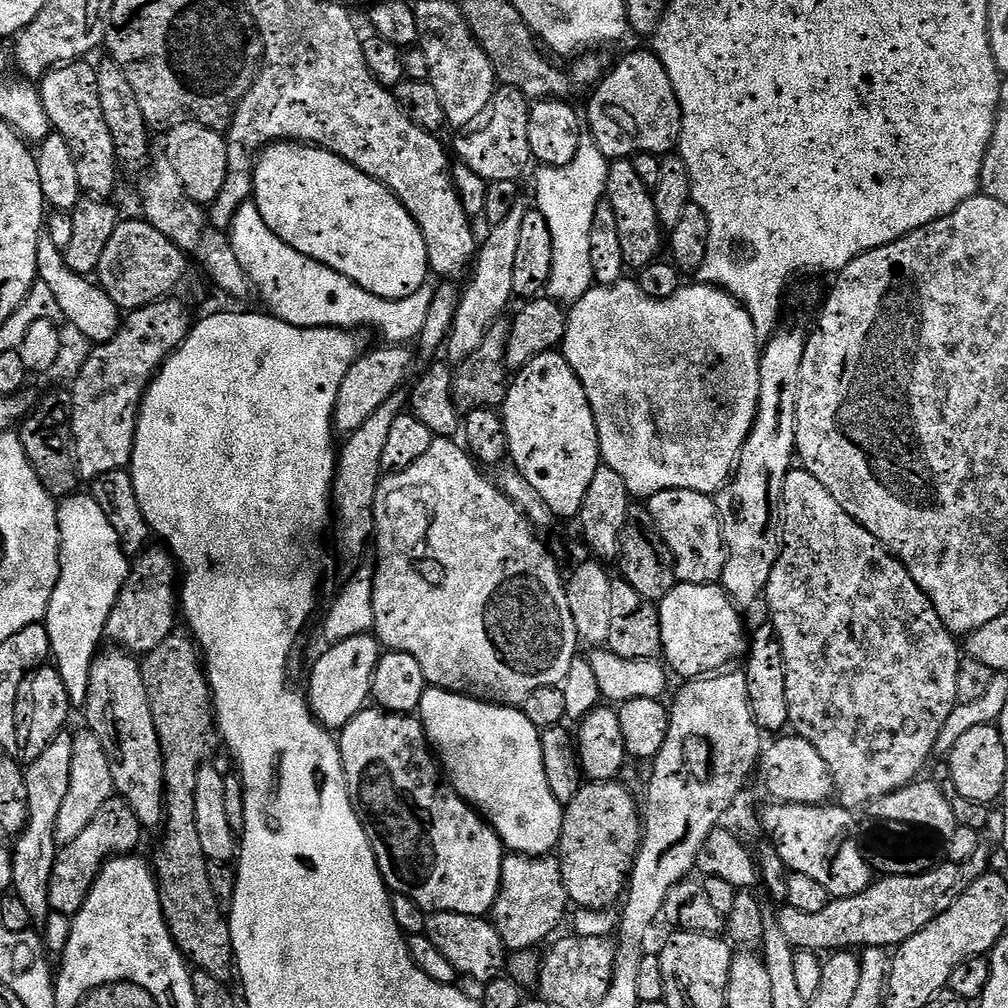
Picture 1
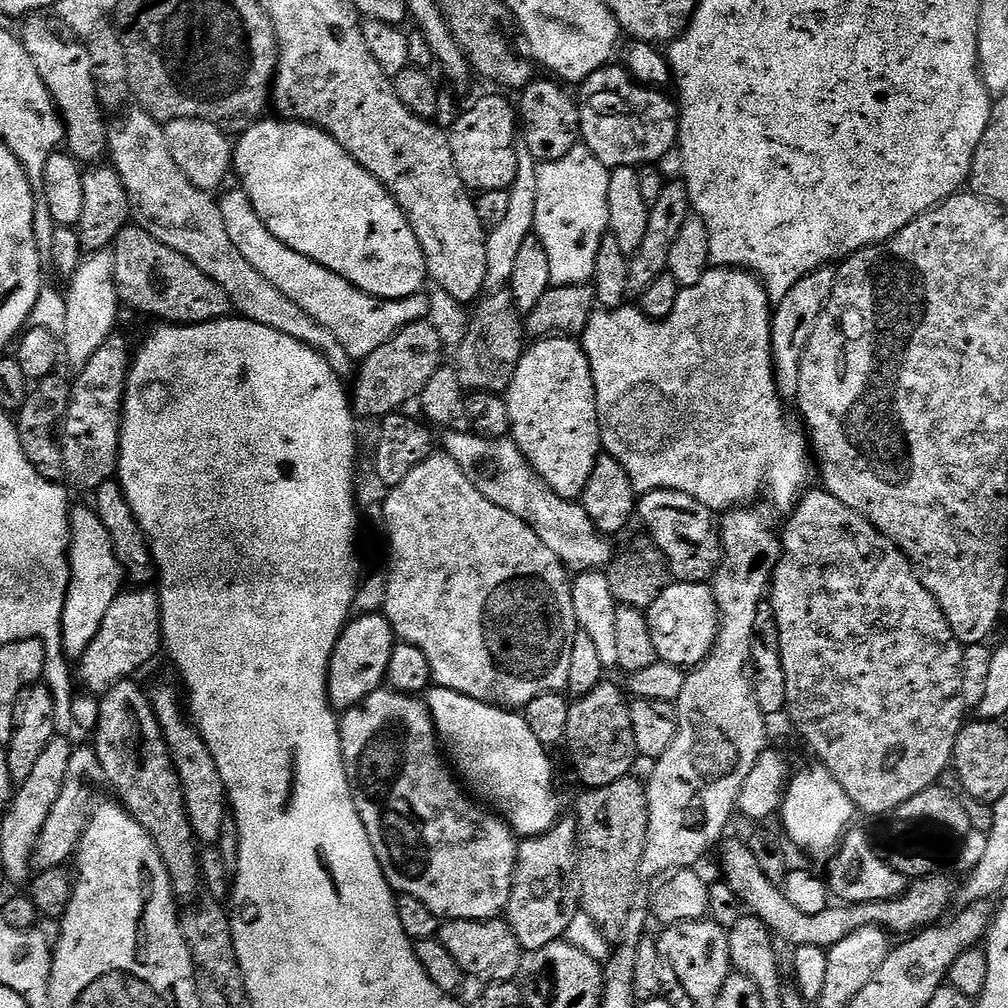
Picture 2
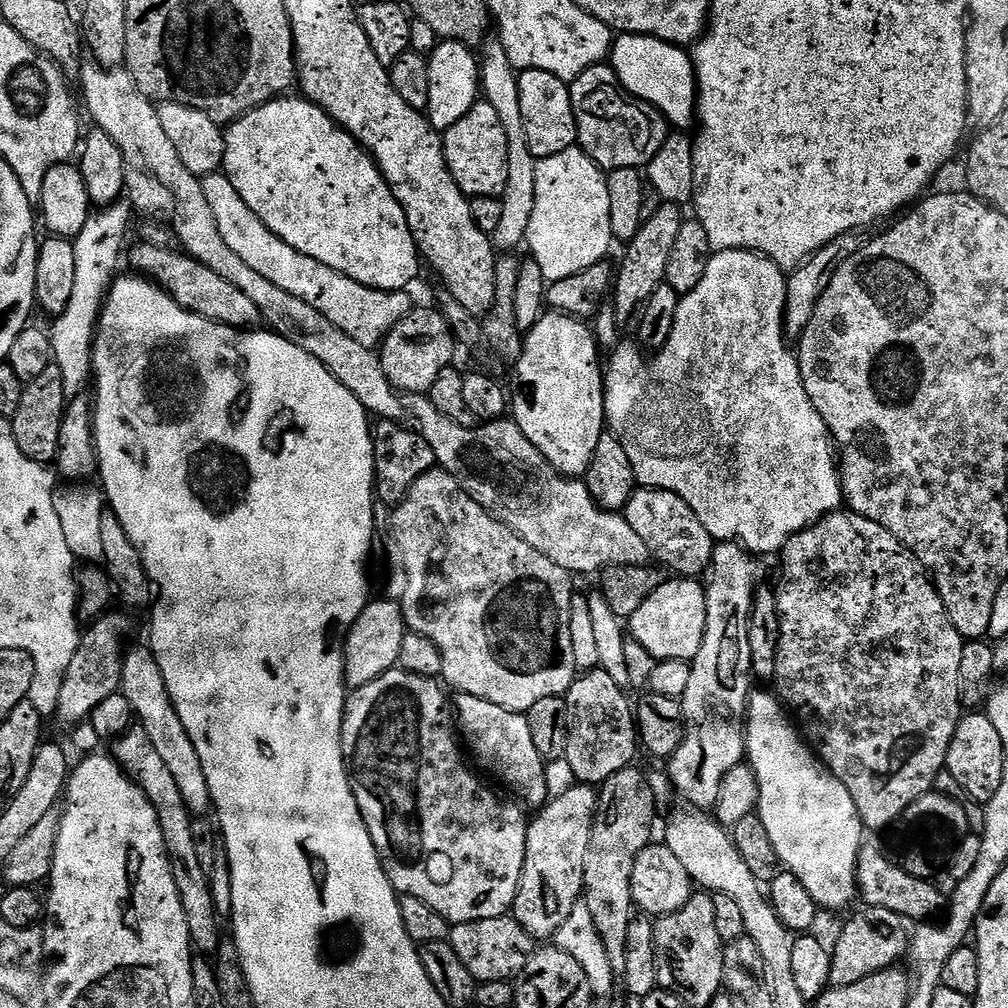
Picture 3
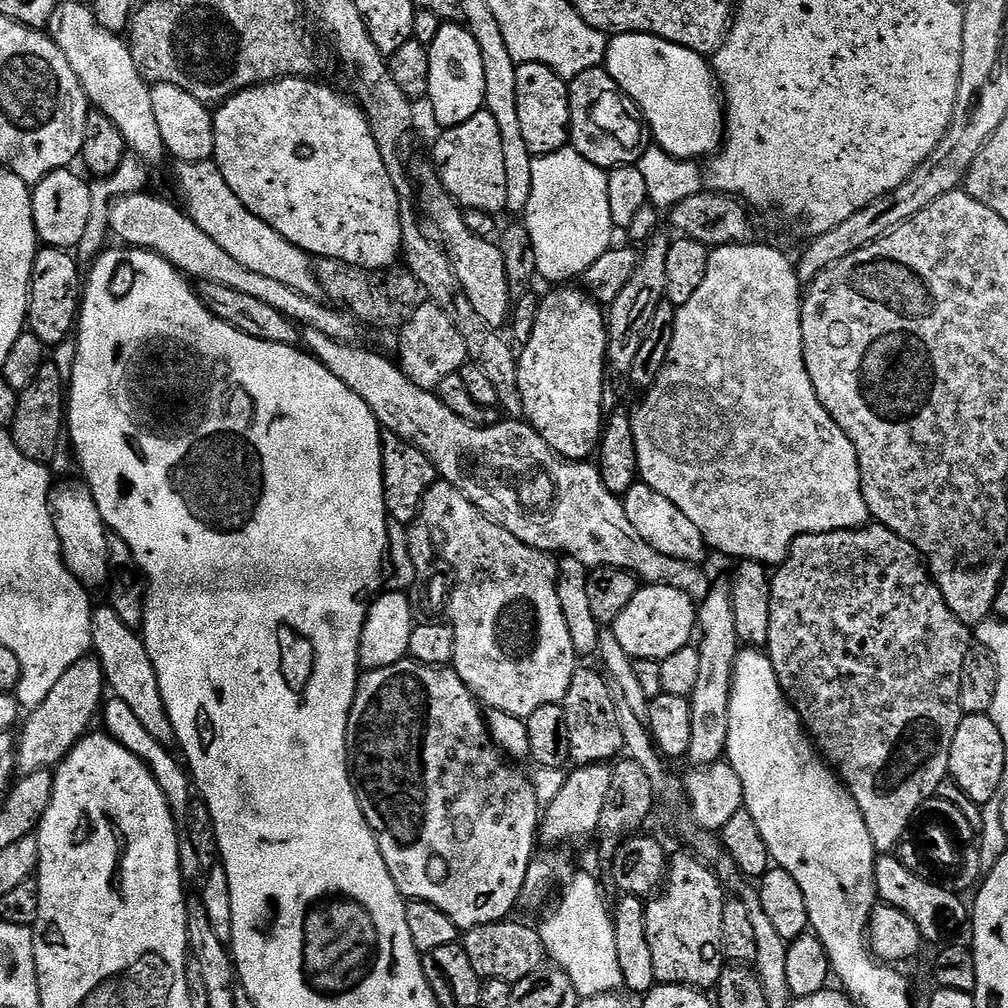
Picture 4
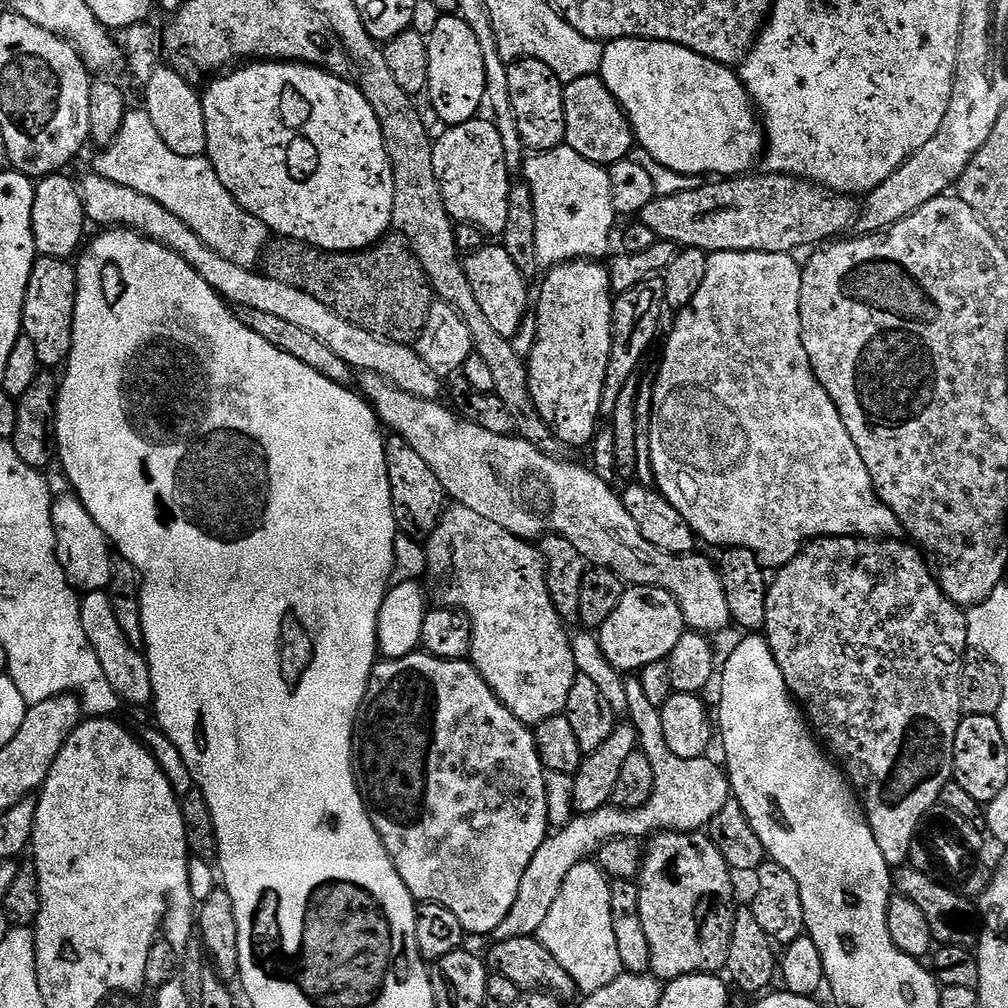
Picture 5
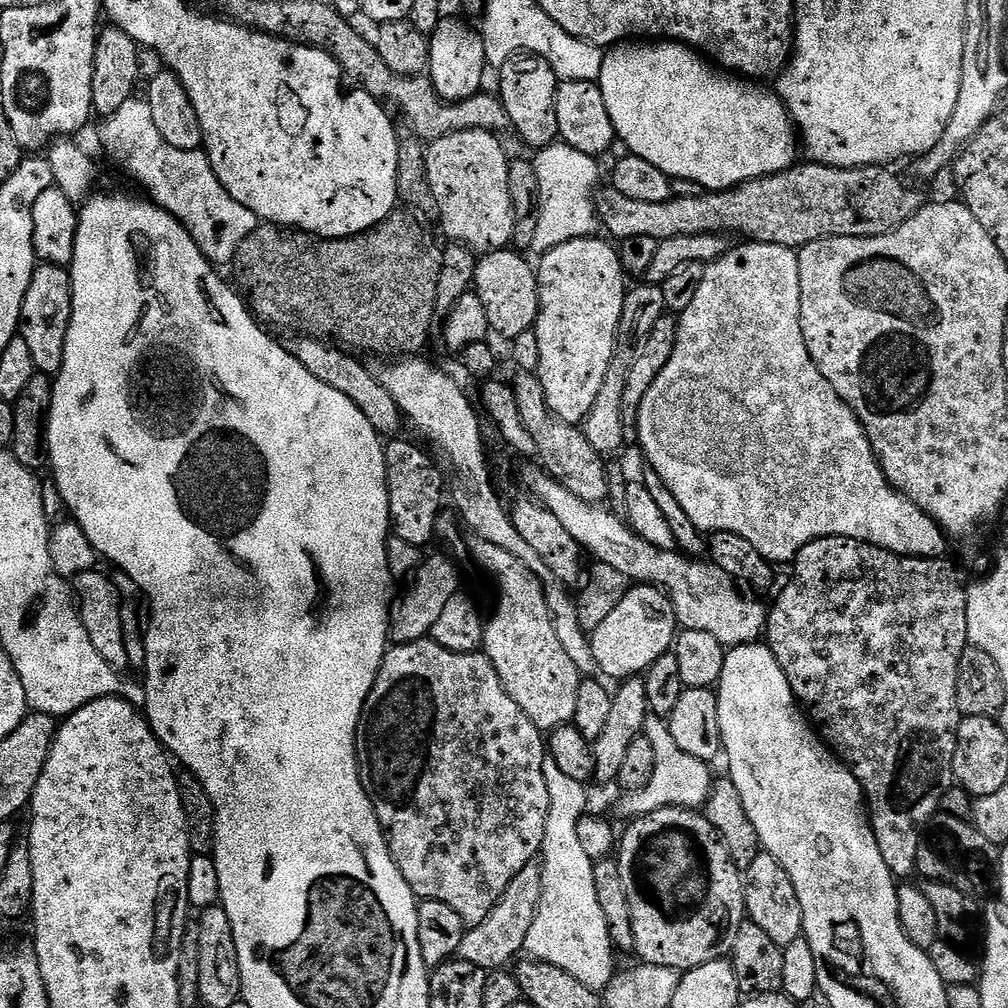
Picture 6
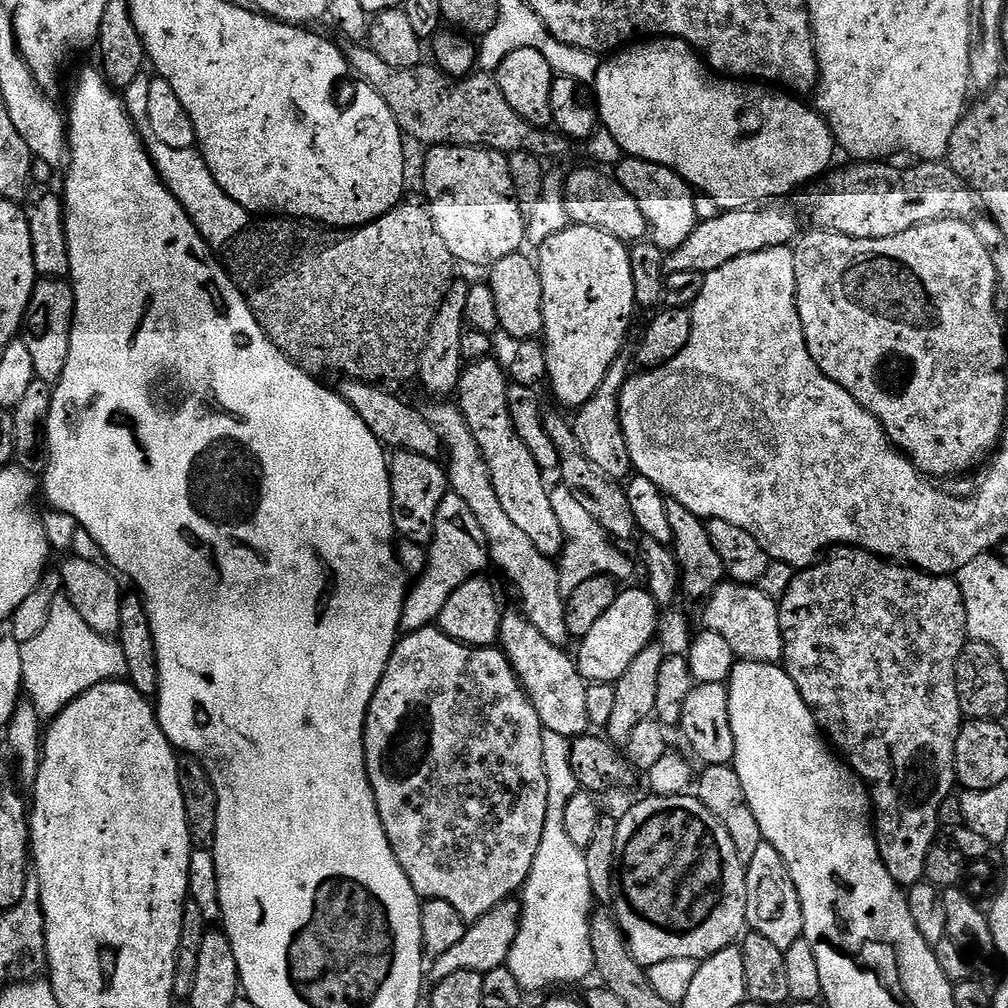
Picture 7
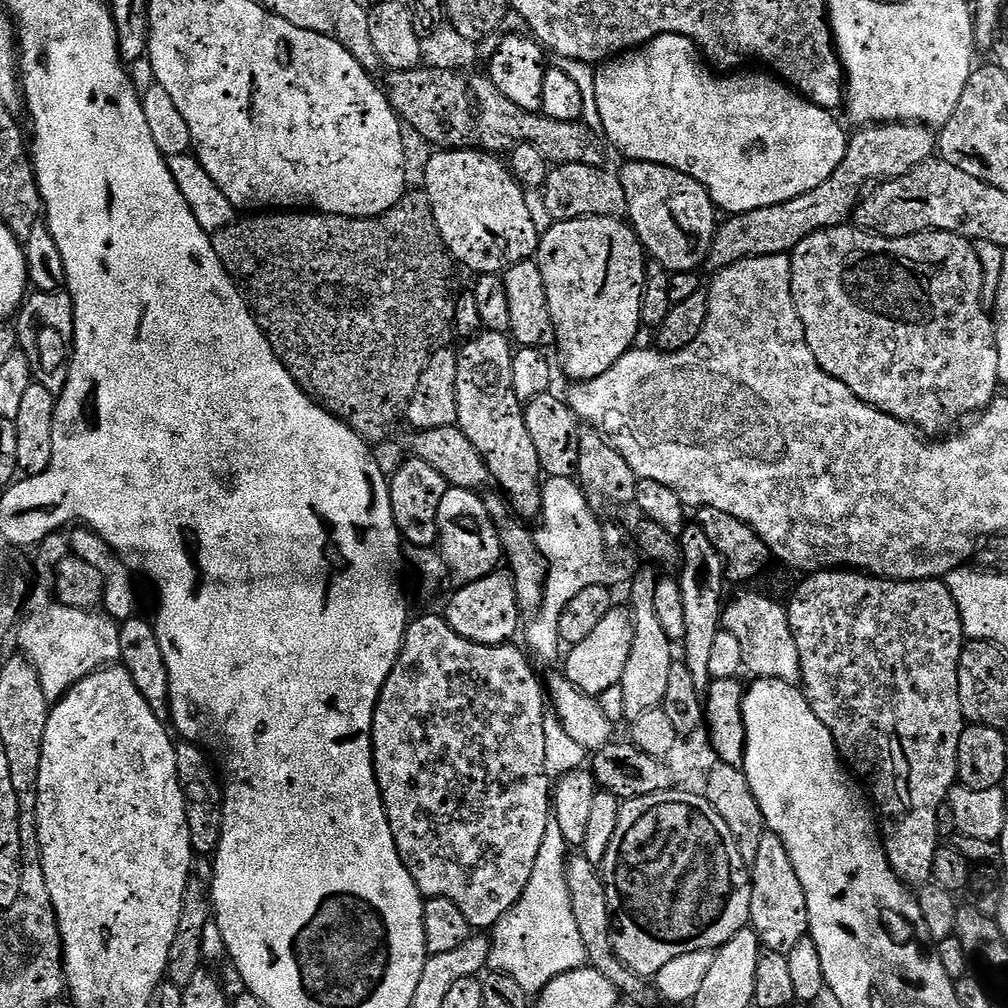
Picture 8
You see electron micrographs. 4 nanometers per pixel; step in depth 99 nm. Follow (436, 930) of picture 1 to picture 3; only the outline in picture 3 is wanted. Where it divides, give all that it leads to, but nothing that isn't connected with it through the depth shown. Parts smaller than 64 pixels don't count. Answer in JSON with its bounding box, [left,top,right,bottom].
[447,914,534,984]

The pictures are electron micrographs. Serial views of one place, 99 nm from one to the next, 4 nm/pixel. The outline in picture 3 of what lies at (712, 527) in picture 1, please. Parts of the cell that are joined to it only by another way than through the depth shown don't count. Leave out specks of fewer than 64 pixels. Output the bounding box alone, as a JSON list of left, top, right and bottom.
[622,488,712,578]

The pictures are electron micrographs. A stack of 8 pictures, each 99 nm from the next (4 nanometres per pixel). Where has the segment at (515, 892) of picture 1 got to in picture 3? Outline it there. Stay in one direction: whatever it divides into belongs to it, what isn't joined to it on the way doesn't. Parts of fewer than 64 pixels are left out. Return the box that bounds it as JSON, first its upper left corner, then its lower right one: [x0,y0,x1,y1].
[511,783,596,942]

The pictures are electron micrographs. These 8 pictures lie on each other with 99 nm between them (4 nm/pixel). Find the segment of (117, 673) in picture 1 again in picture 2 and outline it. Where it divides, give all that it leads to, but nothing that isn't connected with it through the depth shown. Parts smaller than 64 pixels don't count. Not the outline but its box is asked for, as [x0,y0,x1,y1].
[94,679,202,901]

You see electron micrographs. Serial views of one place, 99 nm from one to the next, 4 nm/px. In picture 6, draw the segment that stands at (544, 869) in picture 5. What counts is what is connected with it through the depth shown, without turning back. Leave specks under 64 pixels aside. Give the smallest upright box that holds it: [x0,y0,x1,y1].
[458,714,714,972]

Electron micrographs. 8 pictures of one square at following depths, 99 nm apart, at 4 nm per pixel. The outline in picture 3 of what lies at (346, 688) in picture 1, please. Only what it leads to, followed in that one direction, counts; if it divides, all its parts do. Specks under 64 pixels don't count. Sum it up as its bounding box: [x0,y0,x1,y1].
[344,598,406,690]

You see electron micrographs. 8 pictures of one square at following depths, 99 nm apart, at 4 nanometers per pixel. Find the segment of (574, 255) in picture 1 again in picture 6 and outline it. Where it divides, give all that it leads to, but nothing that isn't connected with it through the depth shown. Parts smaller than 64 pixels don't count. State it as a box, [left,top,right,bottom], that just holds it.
[533,142,600,253]

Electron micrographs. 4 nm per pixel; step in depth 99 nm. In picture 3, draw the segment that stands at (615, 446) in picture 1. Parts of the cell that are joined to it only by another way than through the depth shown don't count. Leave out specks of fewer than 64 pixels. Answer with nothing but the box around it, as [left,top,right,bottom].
[603,250,845,558]

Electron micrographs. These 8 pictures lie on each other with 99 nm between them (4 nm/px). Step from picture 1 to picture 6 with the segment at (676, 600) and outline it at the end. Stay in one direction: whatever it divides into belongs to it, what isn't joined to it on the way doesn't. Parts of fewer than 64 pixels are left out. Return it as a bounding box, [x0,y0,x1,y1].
[590,584,677,682]

